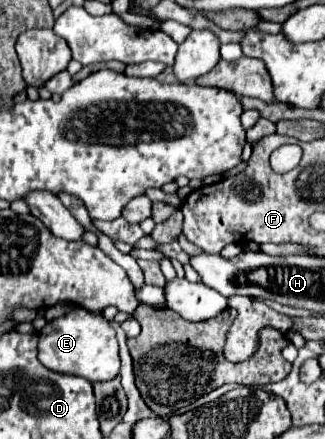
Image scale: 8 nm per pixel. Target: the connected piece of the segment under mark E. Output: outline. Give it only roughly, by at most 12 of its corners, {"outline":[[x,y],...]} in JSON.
{"outline":[[82,307],[40,331],[38,359],[90,383],[120,369],[108,319]]}

